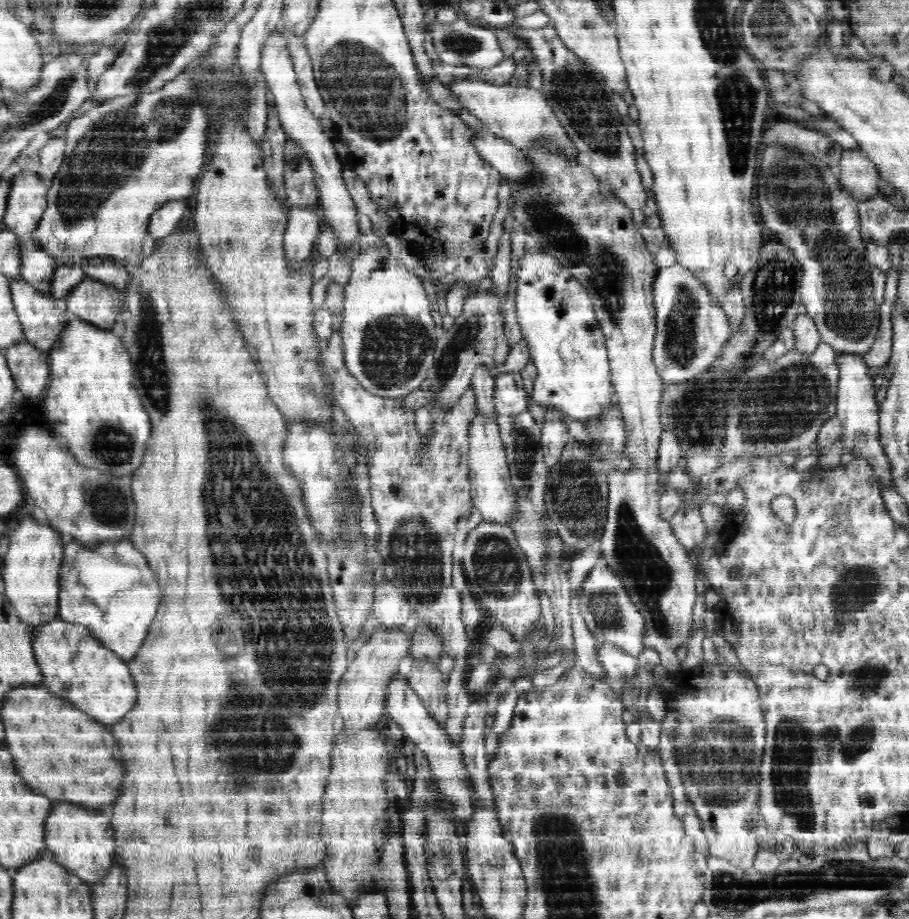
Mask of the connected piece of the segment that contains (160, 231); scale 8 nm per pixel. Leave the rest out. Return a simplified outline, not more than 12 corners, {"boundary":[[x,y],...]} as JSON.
{"boundary":[[185,199],[164,202],[148,222],[149,240],[170,236],[188,210]]}

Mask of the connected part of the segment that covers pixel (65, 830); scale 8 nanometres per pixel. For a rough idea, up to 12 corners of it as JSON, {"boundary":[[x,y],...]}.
{"boundary":[[56,802],[46,852],[86,883],[115,862],[110,810]]}

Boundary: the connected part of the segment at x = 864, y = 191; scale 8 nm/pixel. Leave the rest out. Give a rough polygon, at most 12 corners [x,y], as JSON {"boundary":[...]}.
{"boundary":[[843,149],[841,184],[864,202],[878,193],[880,174],[862,149]]}

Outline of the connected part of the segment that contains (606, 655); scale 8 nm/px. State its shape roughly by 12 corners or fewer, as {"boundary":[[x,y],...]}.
{"boundary":[[602,643],[598,660],[614,692],[634,678],[638,659],[616,645]]}

